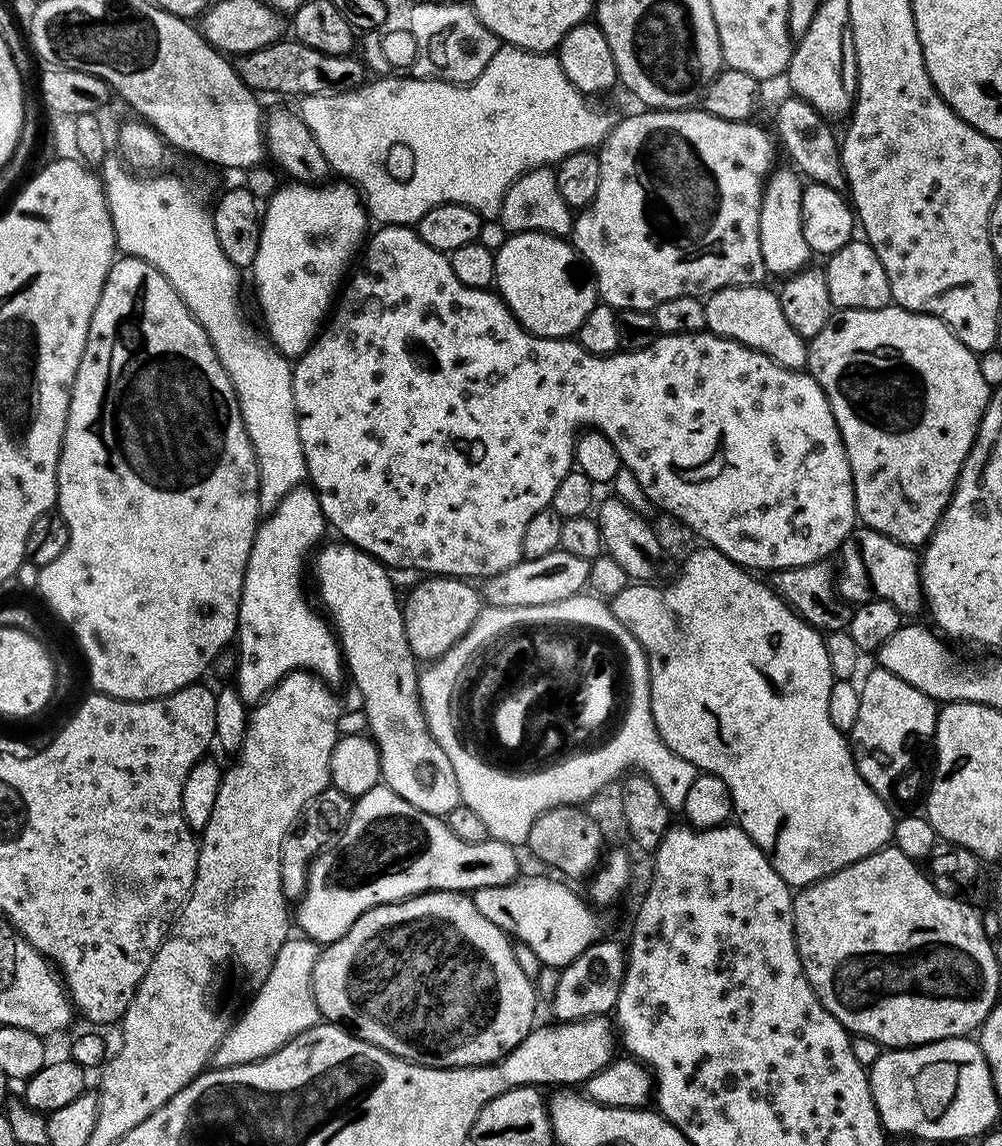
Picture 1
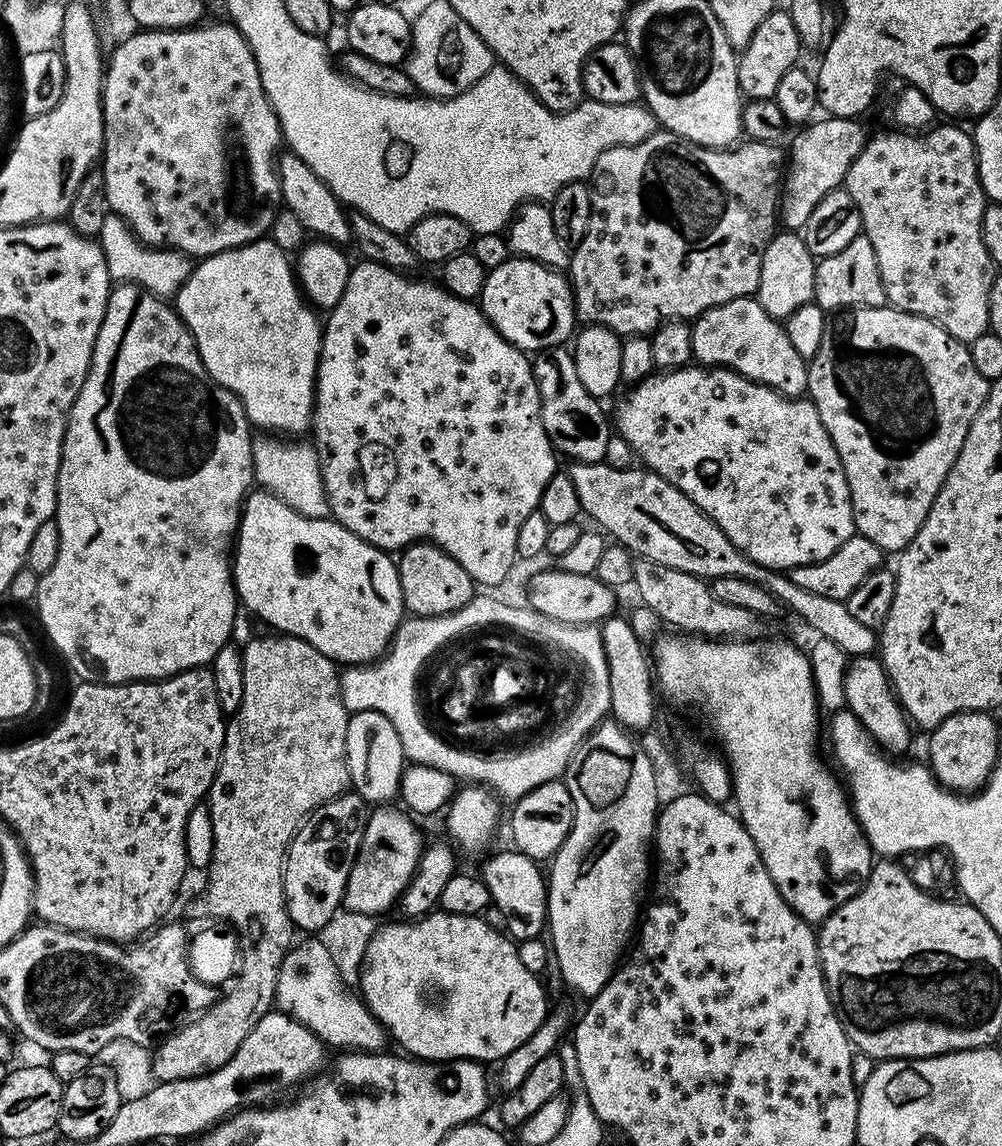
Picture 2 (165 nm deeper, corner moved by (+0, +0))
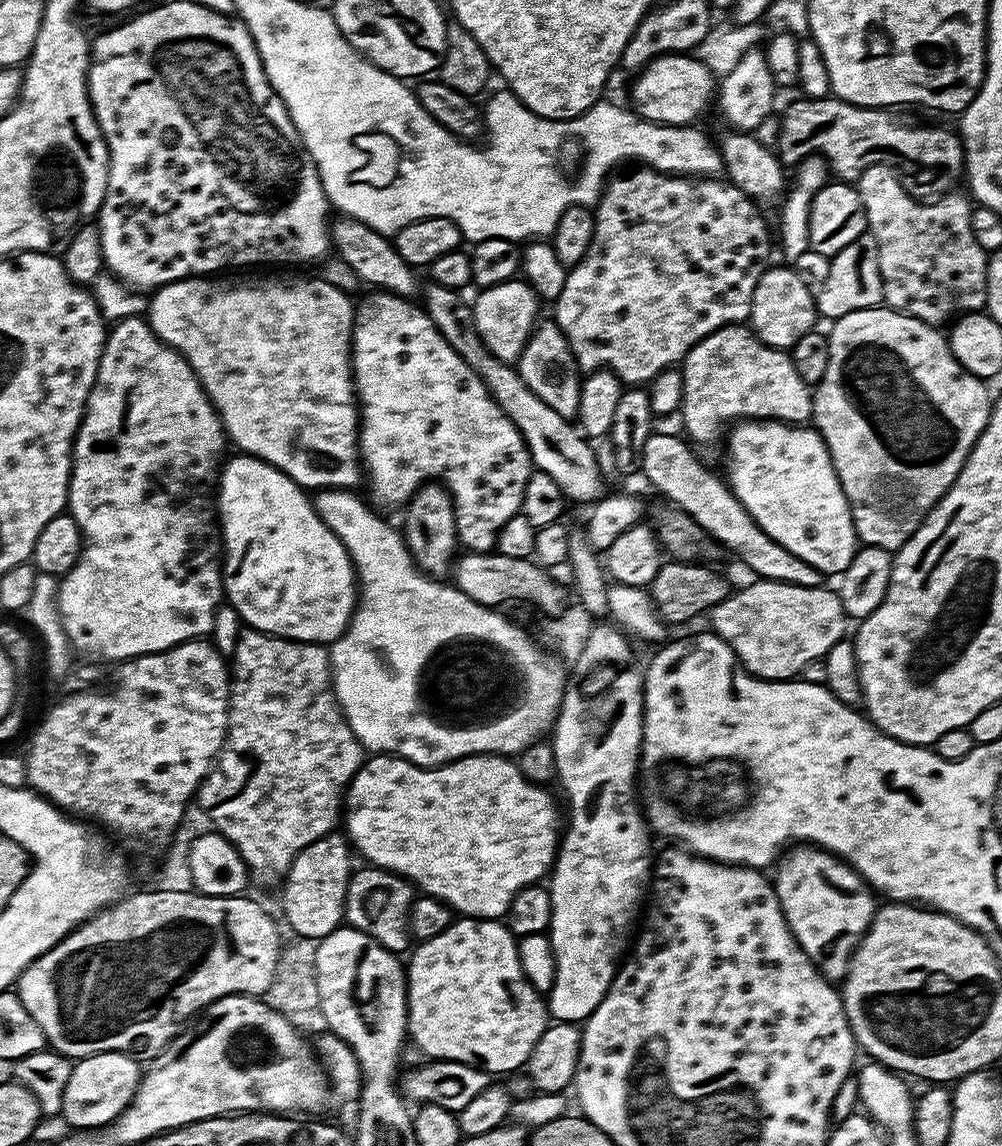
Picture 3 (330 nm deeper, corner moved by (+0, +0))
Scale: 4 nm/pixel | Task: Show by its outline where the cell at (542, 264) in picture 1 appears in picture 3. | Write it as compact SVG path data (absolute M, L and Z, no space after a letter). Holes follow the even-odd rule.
M513 278L498 286L477 291L475 294L477 296L472 304L472 313L482 342L486 342L488 349L499 360L519 361L526 342L532 336L532 329L538 323L536 311L542 307L536 291L523 279Z

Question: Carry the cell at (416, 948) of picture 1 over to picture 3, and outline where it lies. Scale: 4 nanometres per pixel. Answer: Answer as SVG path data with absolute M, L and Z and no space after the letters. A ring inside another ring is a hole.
M456 918L452 925L442 934L438 934L429 940L421 940L411 949L406 960L406 979L408 981L408 1036L410 1040L423 1050L425 1057L434 1060L457 1060L463 1064L469 1064L471 1068L481 1068L483 1072L495 1074L495 1072L512 1072L515 1068L523 1069L528 1062L528 1055L534 1050L534 1042L542 1038L544 1029L550 1023L550 1017L546 1011L545 1001L536 987L528 981L524 975L524 967L520 964L520 948L517 937L508 930L507 923L499 919L482 920L479 918Z

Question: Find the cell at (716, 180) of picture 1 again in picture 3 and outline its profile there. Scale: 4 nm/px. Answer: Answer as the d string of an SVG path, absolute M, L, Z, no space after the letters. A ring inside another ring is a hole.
M651 166L636 167L640 168L634 169L633 172L624 172L621 176L613 175L603 185L594 208L596 225L590 250L586 250L586 254L578 263L571 265L566 286L562 286L562 294L554 302L556 325L563 330L564 337L570 342L570 350L581 373L611 370L628 386L647 385L658 374L662 374L662 370L677 367L690 349L702 342L702 338L714 334L714 330L727 324L744 324L752 315L754 286L758 286L760 275L769 263L768 251L771 250L772 244L774 248L773 237L772 240L768 237L768 224L760 213L761 205L727 179L705 178L702 175L681 176L658 172Z

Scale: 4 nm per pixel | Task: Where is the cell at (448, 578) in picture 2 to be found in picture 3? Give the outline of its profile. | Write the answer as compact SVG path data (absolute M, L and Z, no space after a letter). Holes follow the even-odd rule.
M439 482L422 484L420 489L412 495L406 511L408 513L404 516L402 535L405 544L408 545L408 553L412 555L412 561L430 577L447 577L450 565L457 555L456 548L458 549L456 515L452 509L452 495Z

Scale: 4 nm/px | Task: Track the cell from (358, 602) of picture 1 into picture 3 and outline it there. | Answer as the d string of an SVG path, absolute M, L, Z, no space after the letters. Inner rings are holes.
M236 454L233 460L225 459L218 472L218 523L222 533L222 571L224 574L224 594L227 603L235 608L241 621L249 629L257 632L269 632L272 636L283 636L285 640L301 640L304 644L322 644L330 646L337 638L344 634L352 614L356 611L358 599L358 581L356 569L352 567L352 559L342 546L339 538L327 528L312 509L309 493L295 484L289 476L278 471L273 464L247 454Z

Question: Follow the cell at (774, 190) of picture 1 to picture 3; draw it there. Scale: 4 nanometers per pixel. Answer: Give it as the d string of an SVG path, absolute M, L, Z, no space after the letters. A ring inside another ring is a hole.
M765 267L758 286L754 286L750 327L766 346L791 350L803 335L817 327L816 297L813 289L808 289L807 282L792 269L795 267L772 267Z

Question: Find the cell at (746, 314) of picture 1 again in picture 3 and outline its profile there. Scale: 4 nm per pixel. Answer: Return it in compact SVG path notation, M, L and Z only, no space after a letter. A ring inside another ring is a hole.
M727 324L702 338L684 356L682 371L683 431L693 445L721 443L729 425L743 419L782 420L785 424L812 420L814 392L794 368L791 355L783 348L766 346L744 324Z

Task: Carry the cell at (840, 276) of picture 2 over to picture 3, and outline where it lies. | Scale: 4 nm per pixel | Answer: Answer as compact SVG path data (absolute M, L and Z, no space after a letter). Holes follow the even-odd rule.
M864 231L861 236L854 238L850 246L842 246L836 256L827 261L828 273L820 284L820 292L815 293L816 310L828 322L835 322L854 310L866 310L877 307L884 299L882 274L878 266L878 242L872 233Z

